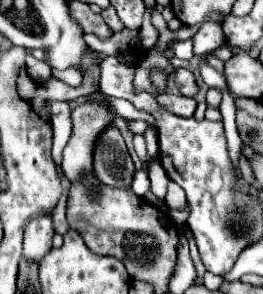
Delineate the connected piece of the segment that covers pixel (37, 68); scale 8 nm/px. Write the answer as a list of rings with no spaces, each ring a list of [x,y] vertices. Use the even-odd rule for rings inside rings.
[[[27,50],[27,70],[29,70],[29,74],[31,74],[31,78],[33,78],[35,82],[43,82],[45,78],[51,76],[49,64],[47,64],[47,62],[41,62],[41,60],[35,60],[35,58],[31,56],[31,50]]]

